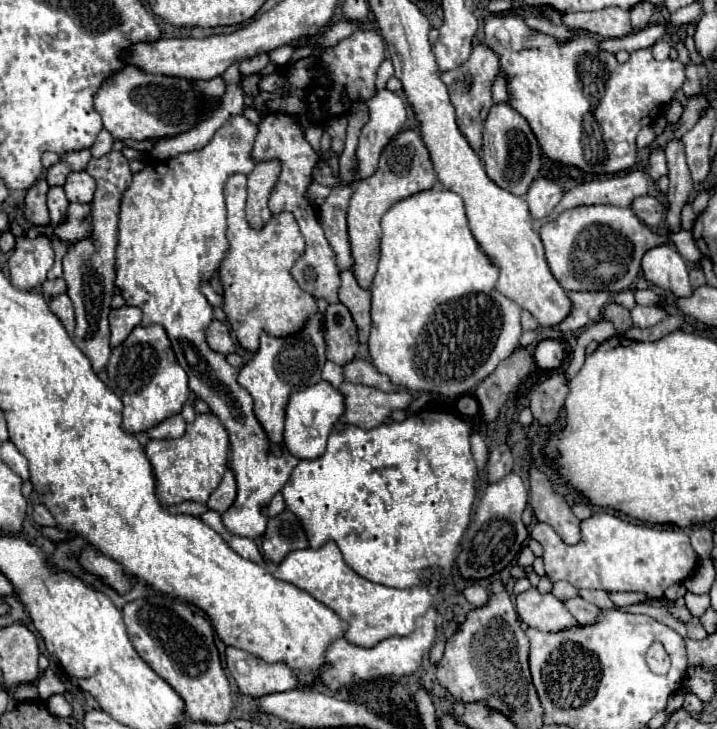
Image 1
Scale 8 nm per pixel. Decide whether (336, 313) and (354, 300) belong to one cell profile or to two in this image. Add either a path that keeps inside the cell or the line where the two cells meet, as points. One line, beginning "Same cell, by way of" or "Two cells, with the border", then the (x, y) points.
Two cells, with the border (339, 301), (341, 304), (344, 304), (349, 309), (349, 312), (351, 313), (351, 316), (353, 317), (355, 324), (357, 325), (358, 341), (360, 343)

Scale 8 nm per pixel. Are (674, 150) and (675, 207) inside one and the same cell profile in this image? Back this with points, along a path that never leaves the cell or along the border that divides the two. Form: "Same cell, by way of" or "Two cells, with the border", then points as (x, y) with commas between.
Same cell, by way of (680, 158), (678, 200)

